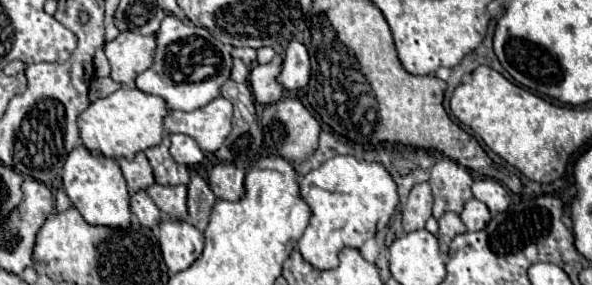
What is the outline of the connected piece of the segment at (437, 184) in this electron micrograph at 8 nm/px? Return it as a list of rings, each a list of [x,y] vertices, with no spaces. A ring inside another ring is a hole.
[[[443,157],[433,165],[429,185],[435,197],[435,207],[433,207],[435,219],[439,219],[447,211],[461,213],[463,205],[473,197],[471,173],[449,157]]]

